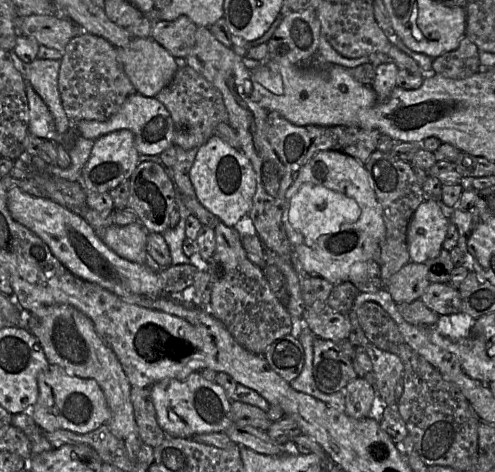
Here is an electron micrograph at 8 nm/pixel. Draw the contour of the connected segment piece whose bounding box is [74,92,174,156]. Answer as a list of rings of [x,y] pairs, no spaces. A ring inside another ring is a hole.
[[[138,92],[131,94],[120,110],[109,119],[105,121],[81,120],[74,125],[74,129],[78,135],[94,141],[117,130],[130,130],[134,134],[135,147],[141,155],[159,156],[174,144],[174,122],[170,112],[156,97],[147,97]]]

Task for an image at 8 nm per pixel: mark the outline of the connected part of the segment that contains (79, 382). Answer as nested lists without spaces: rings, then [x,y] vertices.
[[[49,364],[49,367],[45,371],[38,374],[38,398],[30,409],[30,416],[43,432],[65,429],[74,433],[85,434],[106,424],[110,419],[111,413],[104,393],[94,379],[71,375],[62,367]]]

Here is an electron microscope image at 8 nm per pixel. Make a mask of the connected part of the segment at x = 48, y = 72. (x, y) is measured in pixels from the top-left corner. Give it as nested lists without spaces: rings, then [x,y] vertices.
[[[9,51],[15,68],[28,78],[35,92],[42,98],[51,112],[57,132],[61,135],[68,131],[71,122],[68,119],[60,98],[58,89],[58,74],[60,61],[49,59],[35,59],[30,63],[22,61],[17,54]]]

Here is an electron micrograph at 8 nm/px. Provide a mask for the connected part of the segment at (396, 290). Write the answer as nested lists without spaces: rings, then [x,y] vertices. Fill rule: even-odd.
[[[410,261],[393,274],[385,284],[385,289],[396,303],[419,300],[430,284],[427,265]]]

